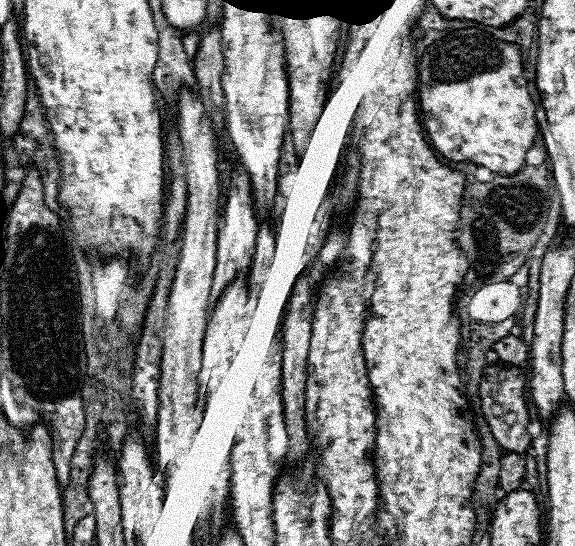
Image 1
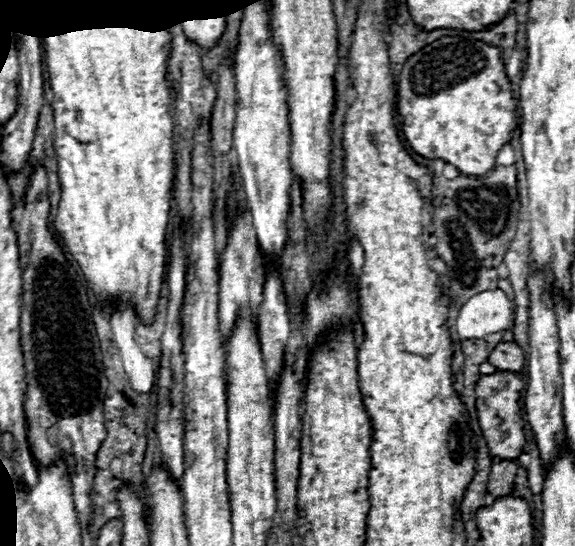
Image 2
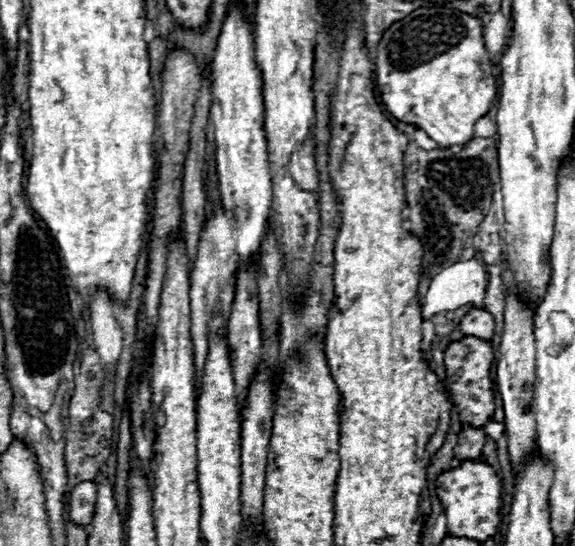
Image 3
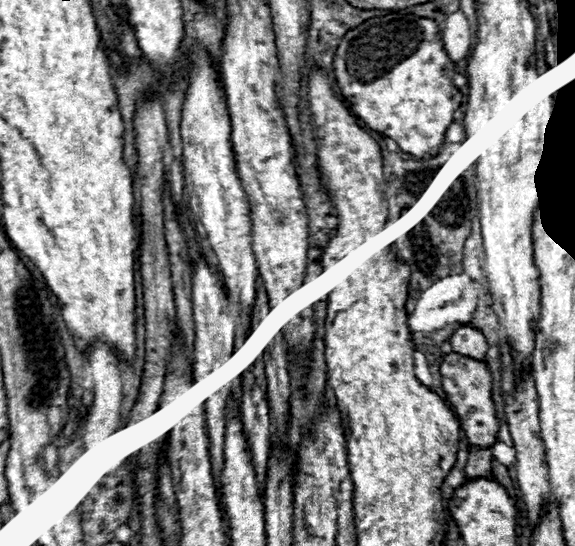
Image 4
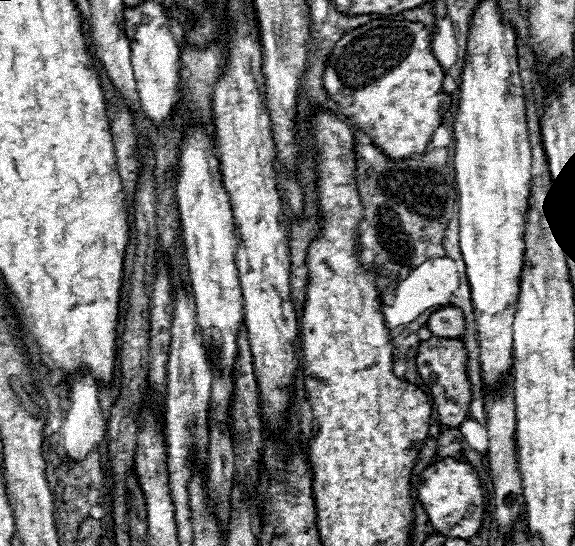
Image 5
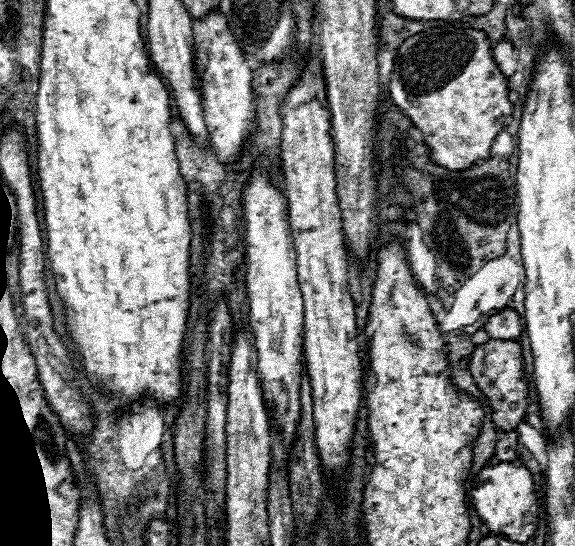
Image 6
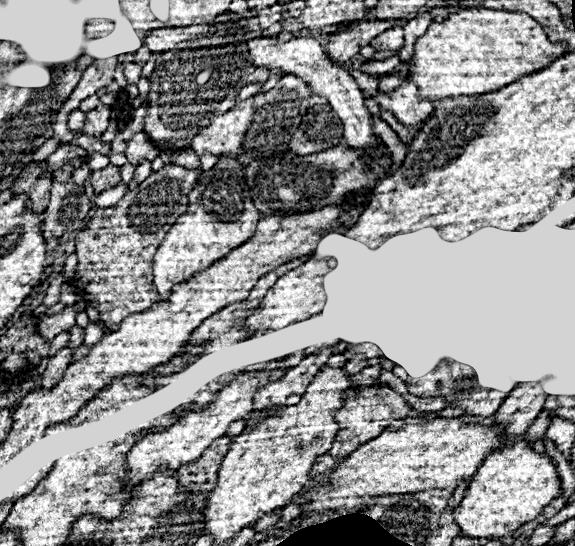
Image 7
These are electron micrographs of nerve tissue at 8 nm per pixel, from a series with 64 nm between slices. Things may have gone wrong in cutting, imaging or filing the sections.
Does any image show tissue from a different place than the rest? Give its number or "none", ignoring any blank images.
7

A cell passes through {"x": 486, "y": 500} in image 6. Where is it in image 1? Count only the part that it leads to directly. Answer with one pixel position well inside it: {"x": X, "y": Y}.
{"x": 515, "y": 529}

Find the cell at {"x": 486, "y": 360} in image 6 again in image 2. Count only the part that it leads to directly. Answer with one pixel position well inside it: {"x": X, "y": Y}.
{"x": 499, "y": 397}

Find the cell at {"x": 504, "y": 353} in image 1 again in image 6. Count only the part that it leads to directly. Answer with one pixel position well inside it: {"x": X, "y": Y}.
{"x": 506, "y": 325}

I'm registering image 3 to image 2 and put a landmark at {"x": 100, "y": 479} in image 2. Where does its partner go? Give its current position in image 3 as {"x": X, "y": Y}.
{"x": 69, "y": 437}

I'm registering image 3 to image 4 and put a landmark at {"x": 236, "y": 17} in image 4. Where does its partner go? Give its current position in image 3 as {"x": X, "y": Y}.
{"x": 275, "y": 11}

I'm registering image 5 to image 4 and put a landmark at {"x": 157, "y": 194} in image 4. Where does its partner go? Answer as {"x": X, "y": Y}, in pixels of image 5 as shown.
{"x": 147, "y": 206}

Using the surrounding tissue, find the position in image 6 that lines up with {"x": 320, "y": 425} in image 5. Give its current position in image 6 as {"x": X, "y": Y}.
{"x": 378, "y": 429}

